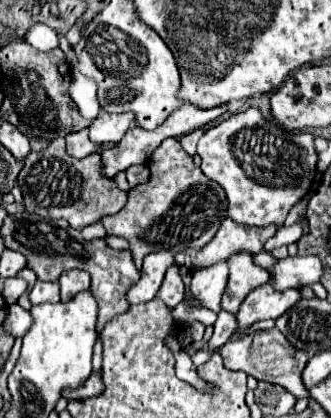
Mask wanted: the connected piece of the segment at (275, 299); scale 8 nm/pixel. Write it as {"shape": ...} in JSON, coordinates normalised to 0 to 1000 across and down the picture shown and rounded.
{"shape":[[[795,679],[795,684],[770,689],[764,699],[746,703],[746,713],[734,718],[734,727],[716,746],[716,789],[710,794],[734,799],[752,780],[764,780],[782,766],[807,766],[807,761],[837,766],[903,713],[909,713],[903,694],[891,694],[891,689],[873,689],[855,699],[825,694],[819,679]]]}

